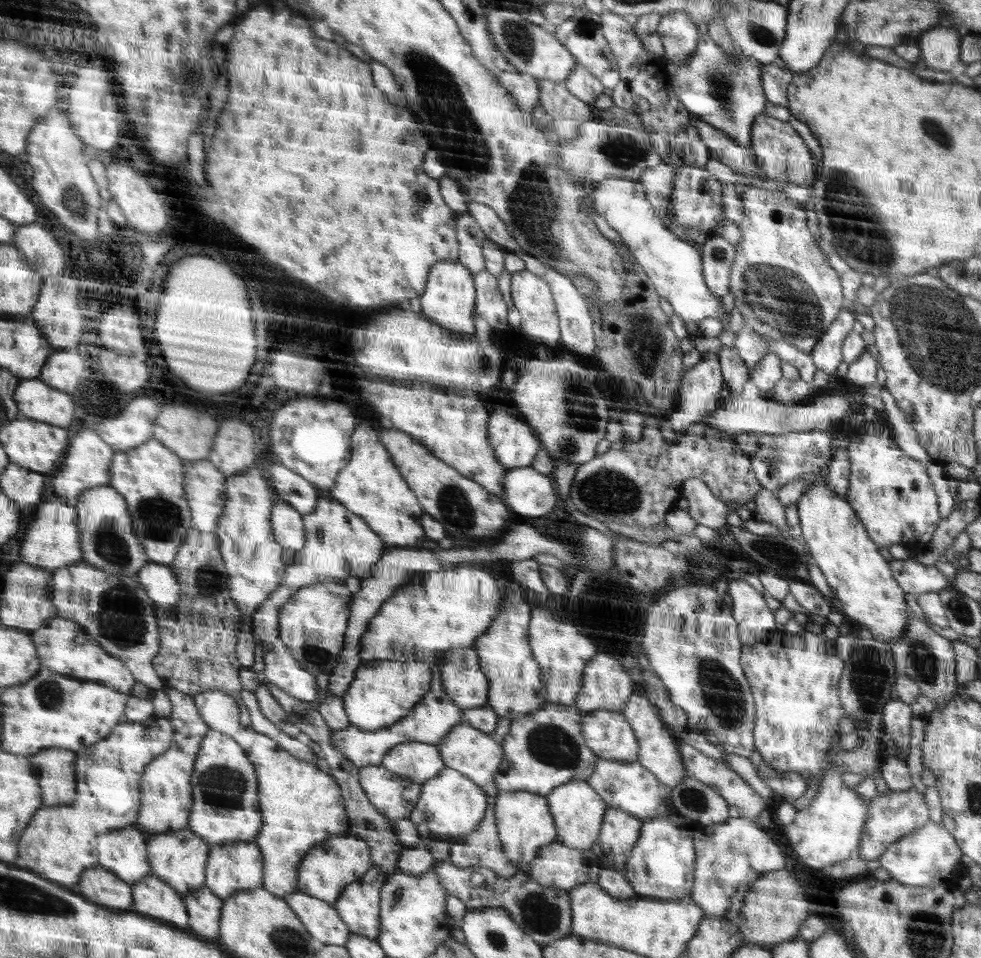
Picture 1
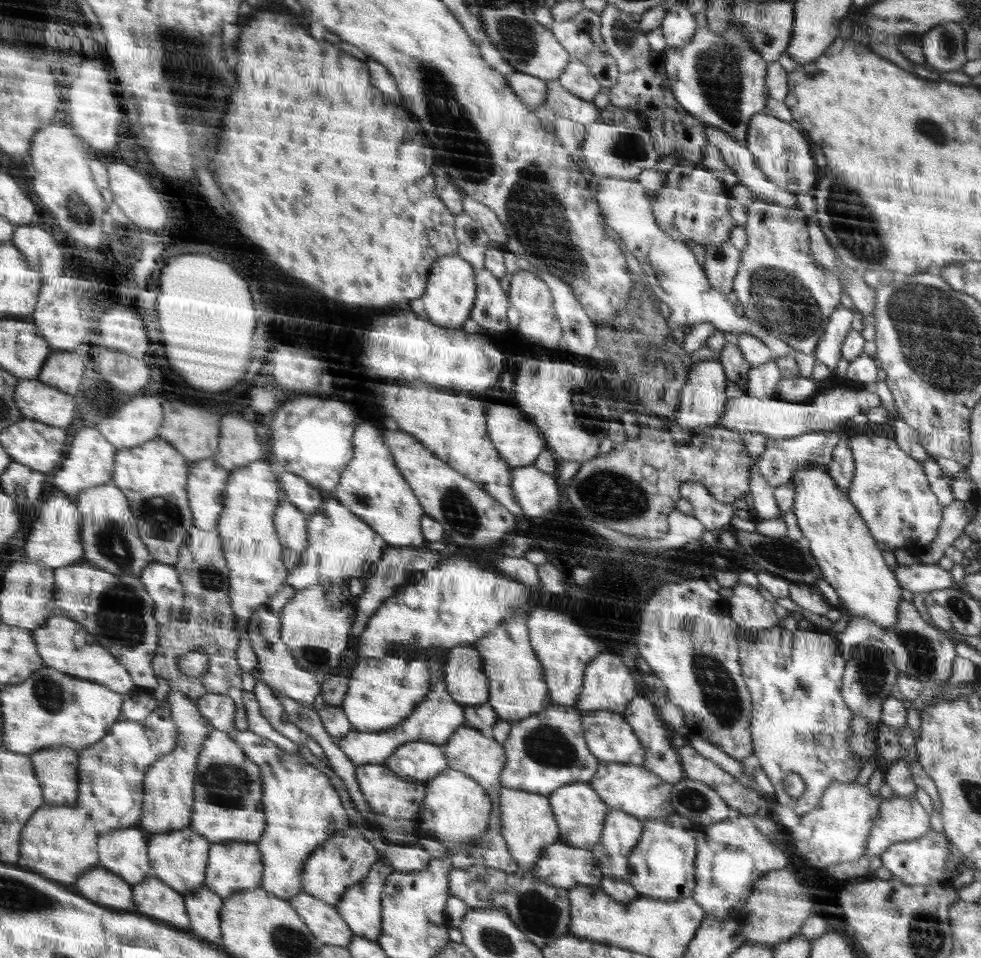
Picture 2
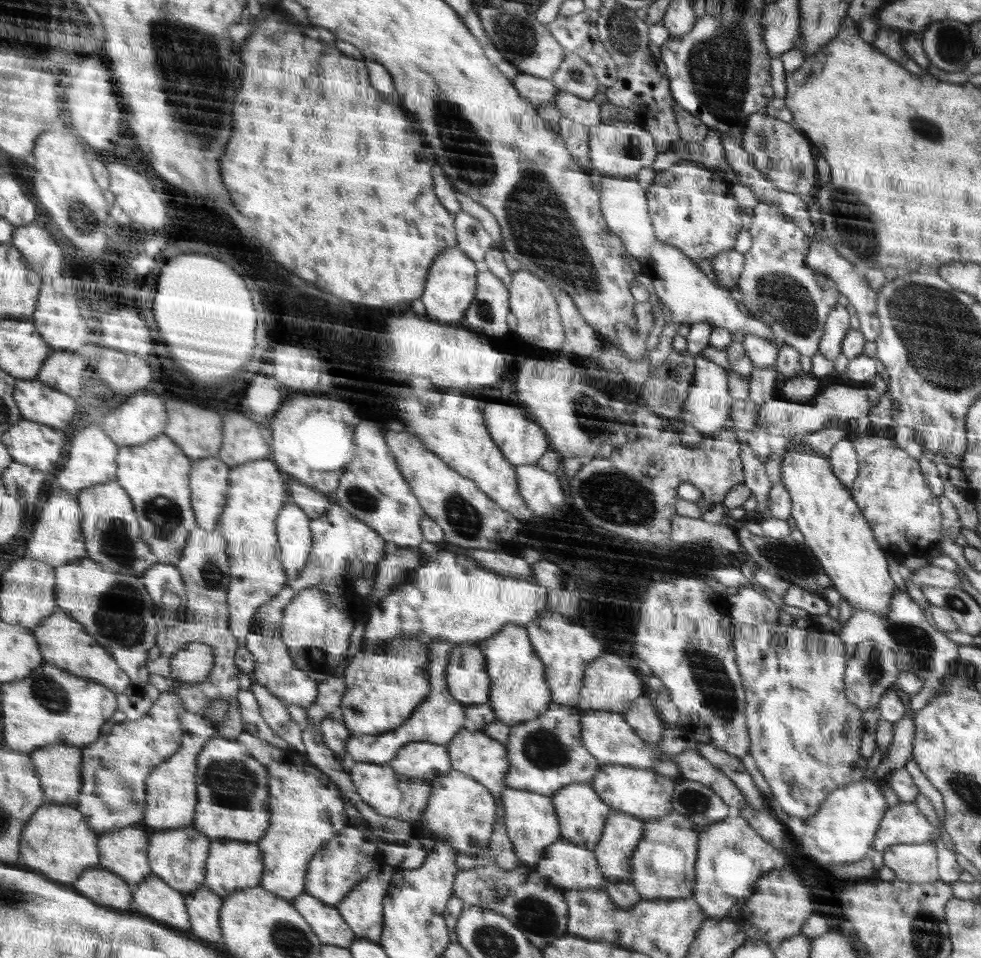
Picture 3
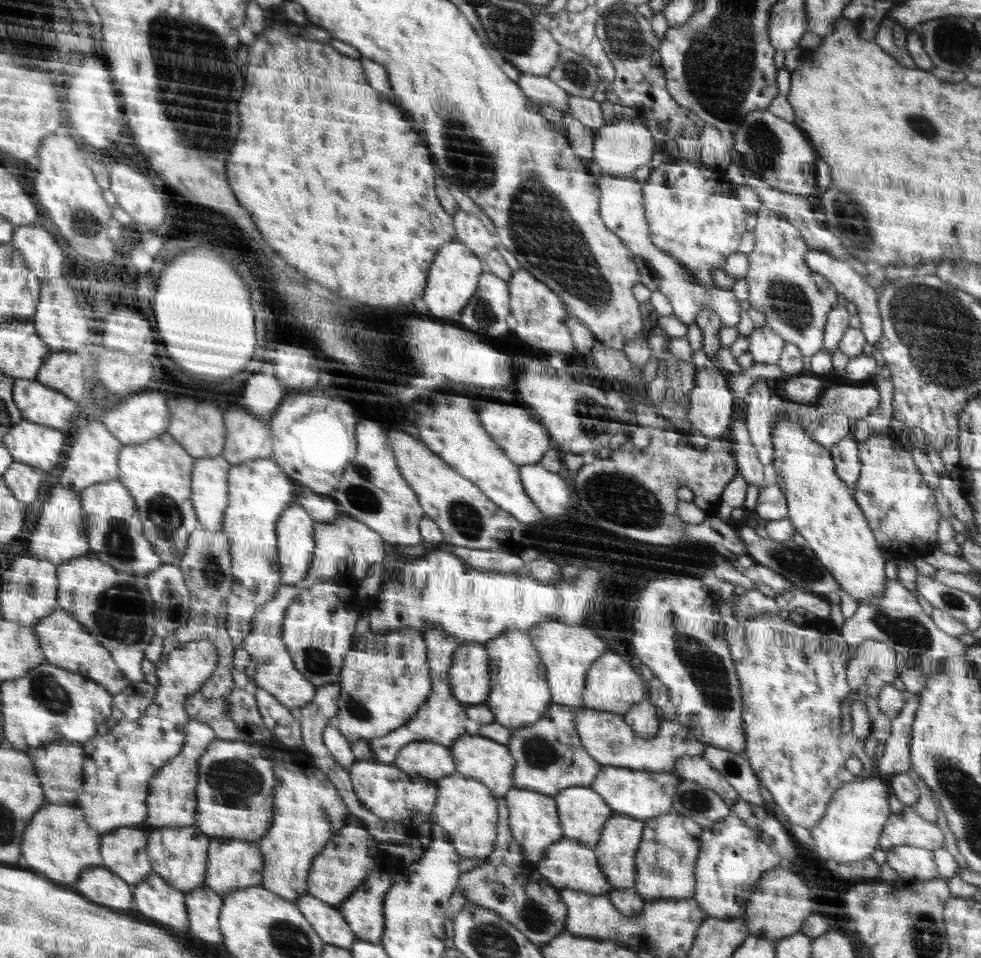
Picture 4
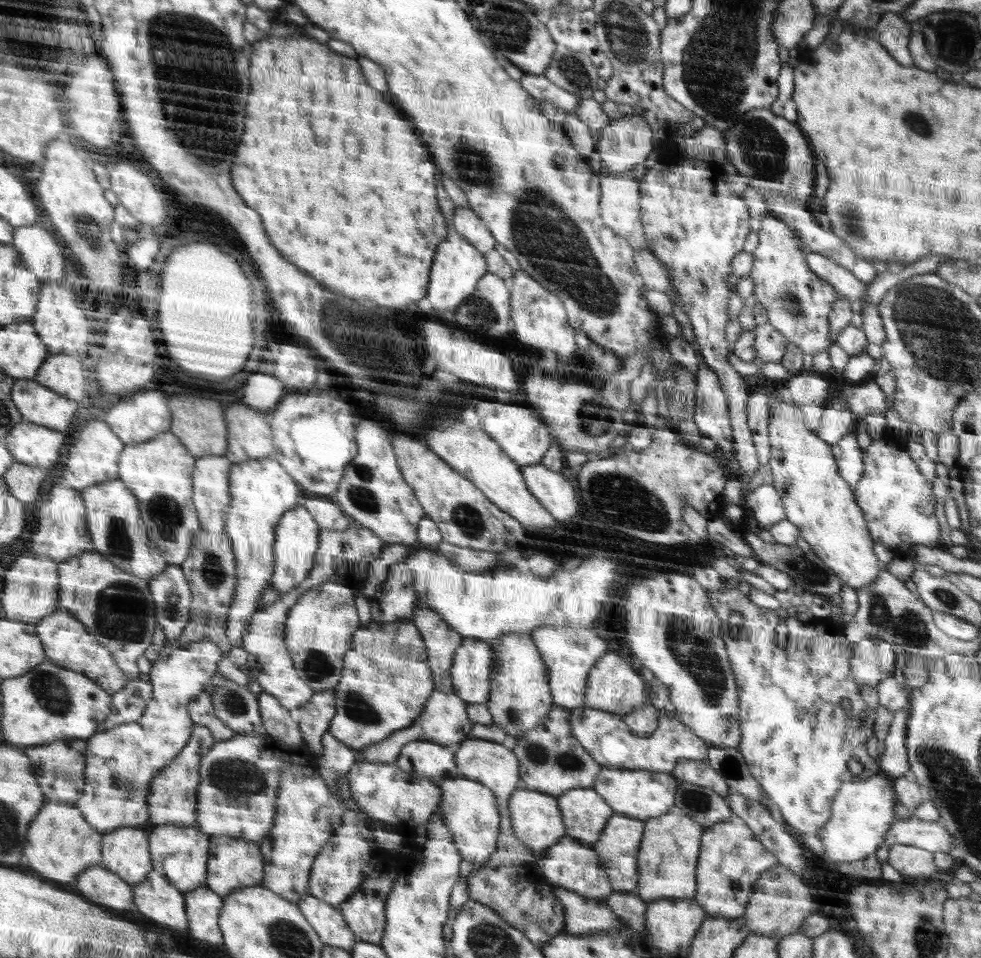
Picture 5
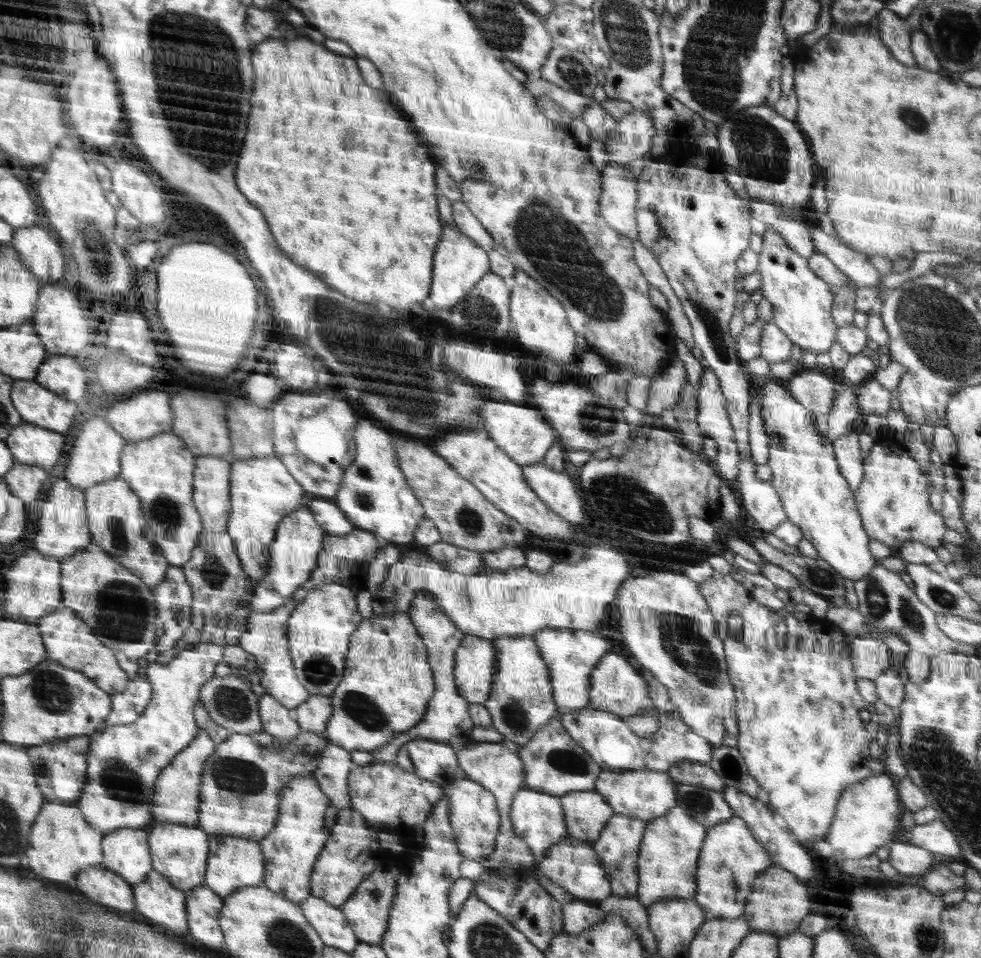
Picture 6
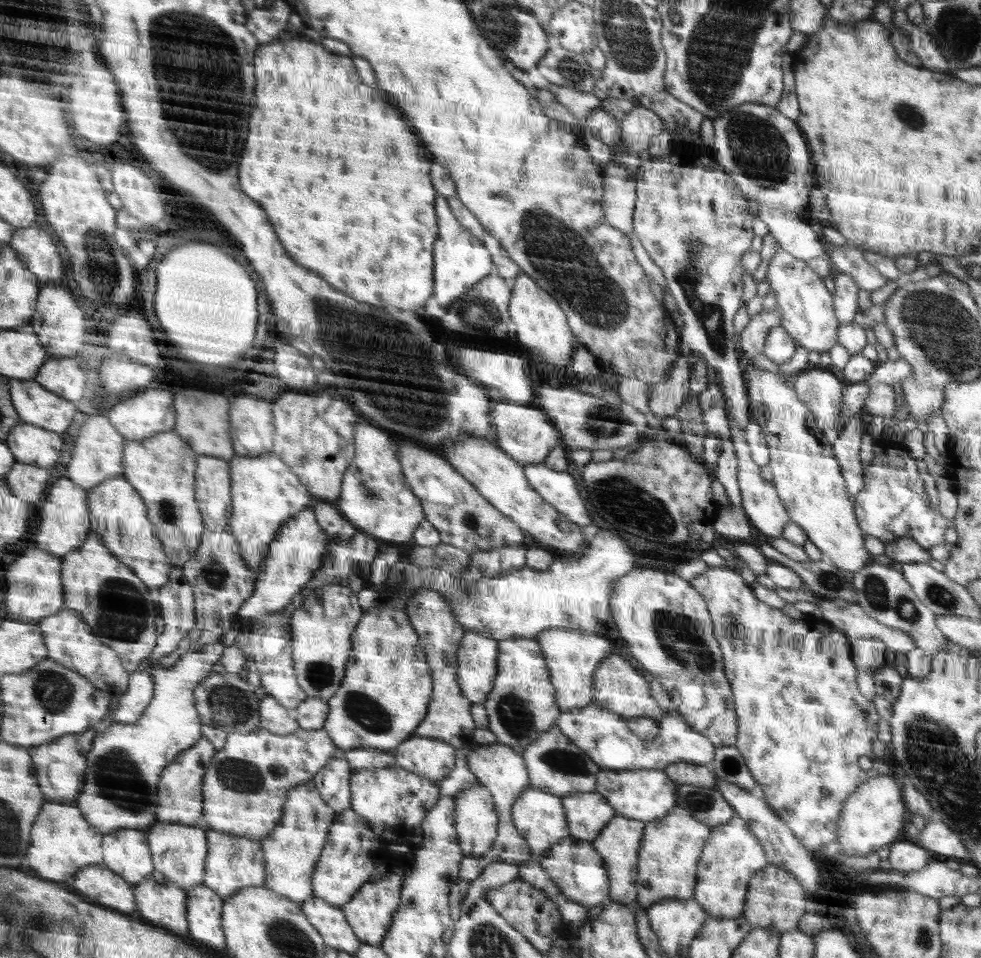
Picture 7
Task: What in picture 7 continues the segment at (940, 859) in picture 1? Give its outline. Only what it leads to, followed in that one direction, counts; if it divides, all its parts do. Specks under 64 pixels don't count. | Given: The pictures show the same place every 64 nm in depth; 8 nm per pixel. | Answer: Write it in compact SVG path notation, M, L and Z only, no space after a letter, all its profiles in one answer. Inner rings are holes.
M907 839L902 842L895 842L890 846L888 860L894 871L913 873L921 871L928 866L929 862L936 856L920 844Z

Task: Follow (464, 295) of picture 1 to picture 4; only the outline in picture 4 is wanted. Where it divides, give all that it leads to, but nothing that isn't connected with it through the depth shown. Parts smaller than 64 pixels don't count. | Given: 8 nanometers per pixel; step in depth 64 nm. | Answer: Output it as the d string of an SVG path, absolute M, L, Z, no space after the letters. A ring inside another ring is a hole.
M454 237L454 242L446 243L442 248L442 254L438 254L438 262L433 262L430 270L430 288L426 290L426 298L422 298L430 310L430 314L438 318L452 318L461 314L462 308L476 292L478 276L482 274L482 264L470 247L467 247L460 239Z

